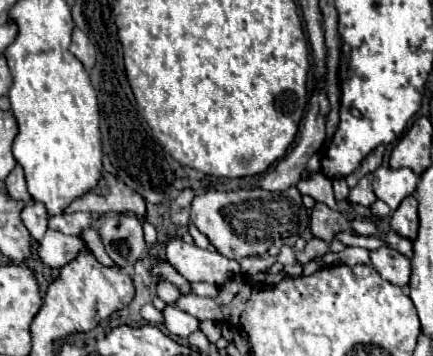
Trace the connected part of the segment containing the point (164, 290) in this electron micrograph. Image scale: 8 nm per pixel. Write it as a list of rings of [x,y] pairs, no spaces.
[[[159,279],[157,281],[157,295],[169,303],[169,305],[175,305],[175,301],[179,299],[181,291],[177,291],[177,287],[173,287],[173,283],[169,283],[167,279]]]

